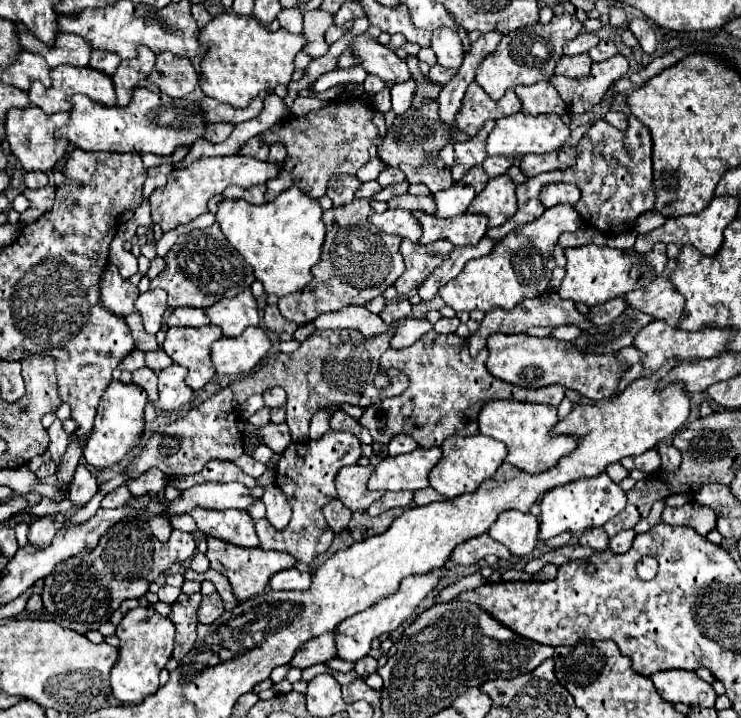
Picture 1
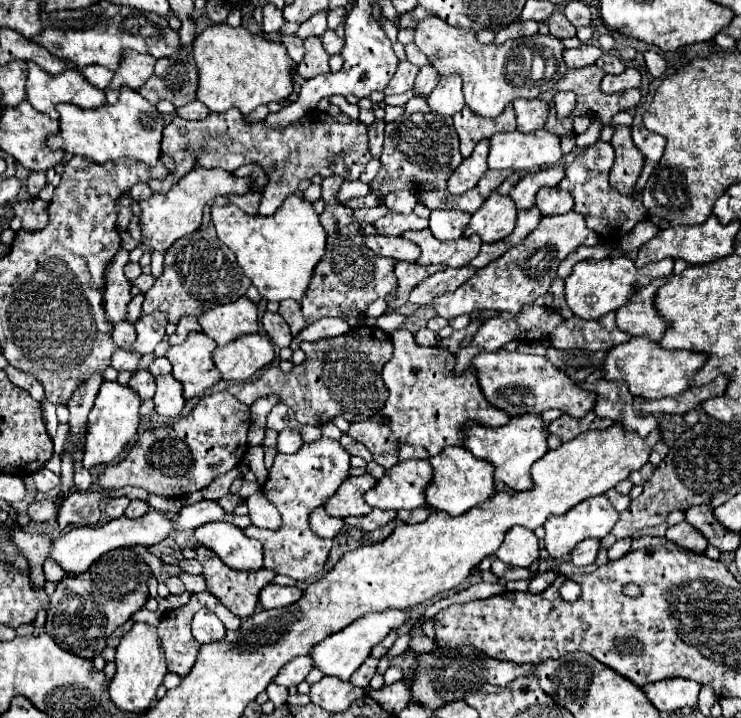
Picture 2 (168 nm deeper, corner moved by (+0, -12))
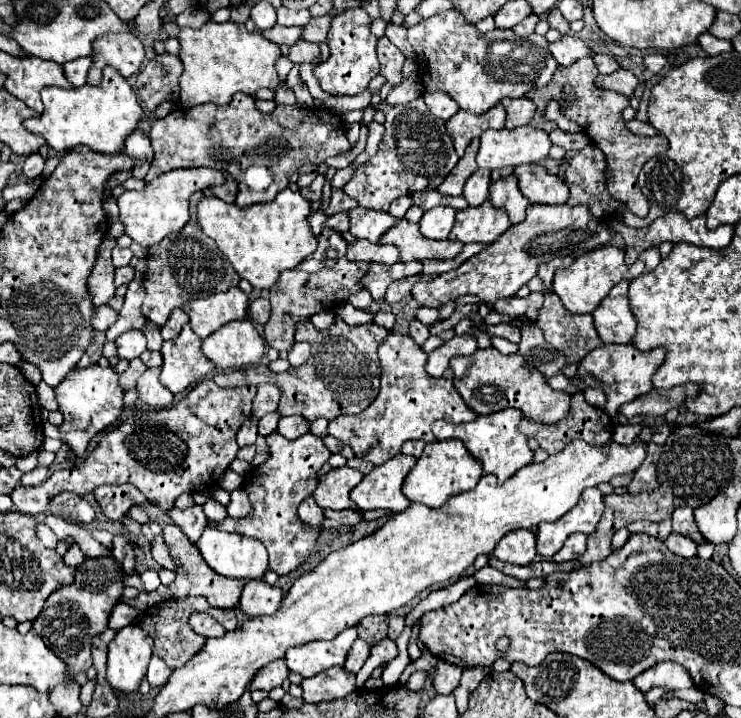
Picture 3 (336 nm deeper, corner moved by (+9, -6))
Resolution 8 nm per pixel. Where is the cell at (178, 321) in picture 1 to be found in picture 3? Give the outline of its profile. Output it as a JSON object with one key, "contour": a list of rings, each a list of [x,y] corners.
{"contour":[[[179,308],[179,310],[173,310],[171,316],[169,316],[169,320],[165,322],[165,326],[161,328],[161,338],[163,338],[163,340],[175,338],[175,336],[181,332],[183,324],[187,324],[187,322],[189,322],[189,316],[187,316],[181,308]]]}

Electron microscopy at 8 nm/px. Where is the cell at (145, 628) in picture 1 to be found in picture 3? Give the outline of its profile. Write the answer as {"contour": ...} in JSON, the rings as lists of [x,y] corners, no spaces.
{"contour":[[[137,624],[125,626],[107,646],[107,680],[115,690],[135,692],[147,674],[153,638]]]}

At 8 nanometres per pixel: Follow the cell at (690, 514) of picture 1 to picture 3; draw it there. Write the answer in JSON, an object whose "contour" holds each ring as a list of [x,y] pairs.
{"contour":[[[671,534],[667,540],[665,540],[667,548],[683,558],[693,558],[697,554],[697,544],[691,540],[691,538],[685,538],[681,534]]]}

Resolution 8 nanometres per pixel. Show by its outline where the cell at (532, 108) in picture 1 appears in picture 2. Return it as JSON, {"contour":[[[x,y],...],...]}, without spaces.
{"contour":[[[516,98],[512,104],[514,104],[516,116],[518,116],[518,130],[520,132],[536,132],[536,130],[544,128],[546,118],[548,118],[548,104],[544,100]]]}

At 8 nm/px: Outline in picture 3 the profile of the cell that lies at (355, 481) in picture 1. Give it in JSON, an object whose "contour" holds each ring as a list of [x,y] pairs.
{"contour":[[[349,466],[333,468],[323,478],[319,478],[319,484],[313,496],[321,508],[331,508],[331,510],[355,508],[355,502],[349,498],[349,492],[361,480],[363,480],[363,474],[355,468],[349,468]]]}

